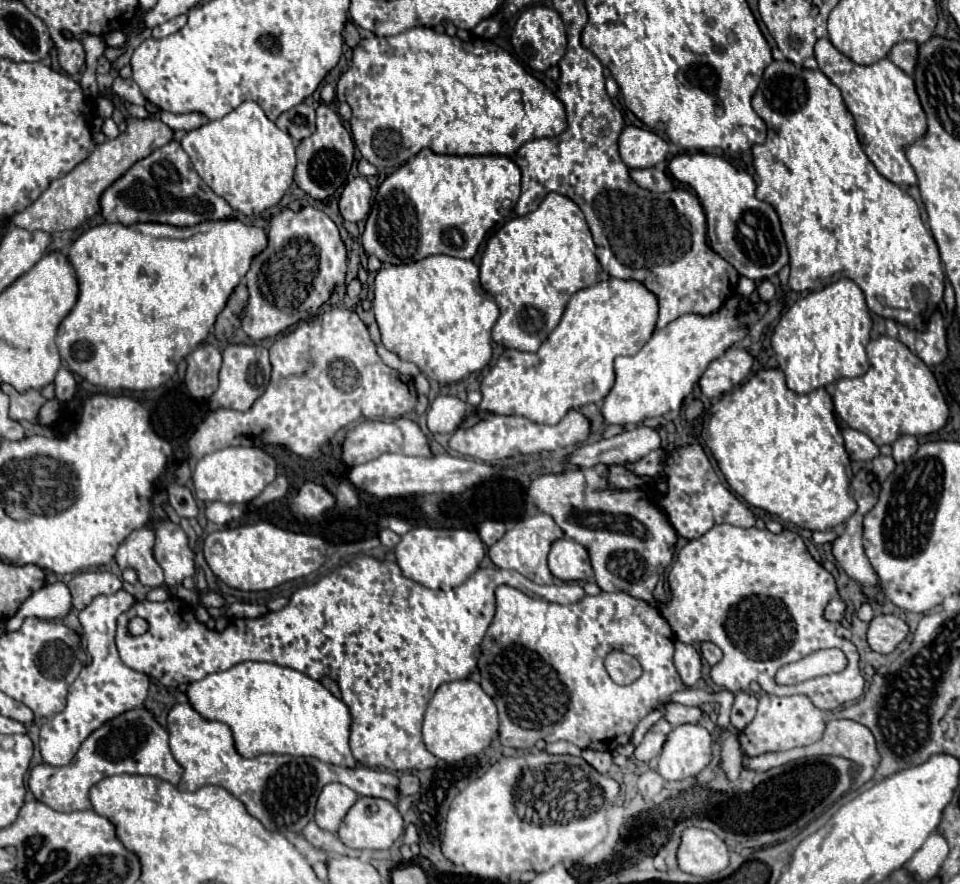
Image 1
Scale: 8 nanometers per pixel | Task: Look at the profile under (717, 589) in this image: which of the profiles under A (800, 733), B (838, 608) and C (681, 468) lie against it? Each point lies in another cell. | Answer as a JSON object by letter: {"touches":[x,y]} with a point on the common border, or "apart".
{"A":{"touches":[795,694]},"B":{"touches":[824,612]},"C":{"touches":[716,525]}}

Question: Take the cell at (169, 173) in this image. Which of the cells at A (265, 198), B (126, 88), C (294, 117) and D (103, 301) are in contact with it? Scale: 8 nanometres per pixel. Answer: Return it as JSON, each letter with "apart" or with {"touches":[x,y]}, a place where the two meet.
{"A":{"touches":[201,177]},"B":"apart","C":"apart","D":{"touches":[165,223]}}

